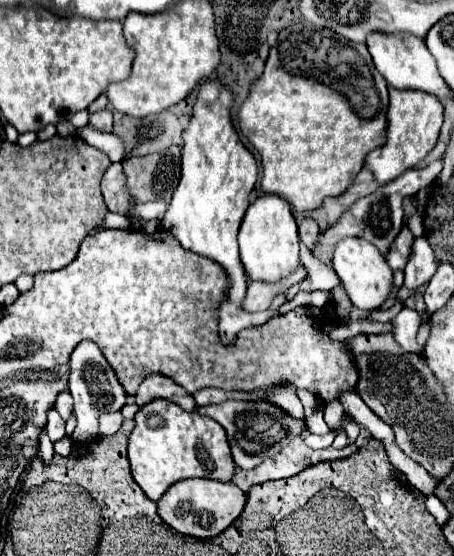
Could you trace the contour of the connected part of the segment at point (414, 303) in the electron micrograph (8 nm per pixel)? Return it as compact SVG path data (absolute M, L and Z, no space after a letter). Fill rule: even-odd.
M414 293L410 299L406 299L406 303L404 303L406 307L410 307L410 309L416 310L421 315L423 316L422 322L426 323L428 320L425 318L424 314L424 309L425 309L425 304L424 304L424 298L423 298L423 293Z

